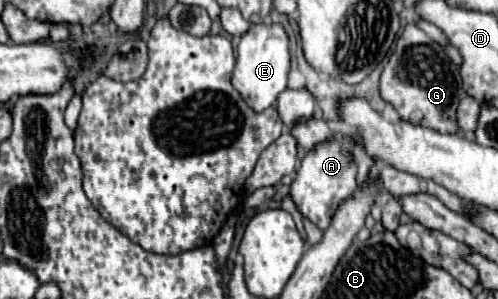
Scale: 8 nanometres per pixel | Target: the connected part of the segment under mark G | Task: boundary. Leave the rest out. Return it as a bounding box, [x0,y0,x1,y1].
[380,25,464,133]

